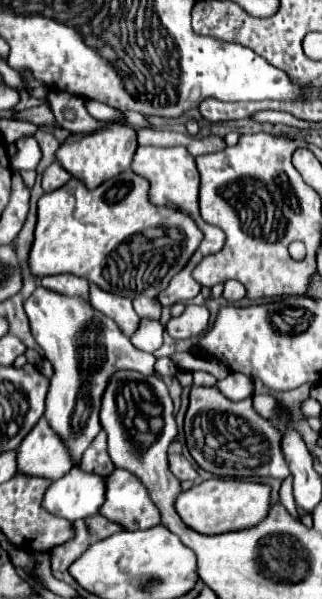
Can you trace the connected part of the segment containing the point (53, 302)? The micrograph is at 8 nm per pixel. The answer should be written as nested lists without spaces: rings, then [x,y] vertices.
[[[37,286],[25,302],[25,312],[31,322],[33,338],[43,348],[45,358],[55,370],[47,394],[45,418],[63,442],[67,442],[75,466],[79,466],[81,454],[101,430],[99,408],[111,374],[115,374],[115,370],[135,370],[151,376],[155,374],[155,356],[137,350],[117,324],[105,314],[99,314],[99,310],[95,310],[85,298],[65,296]]]

